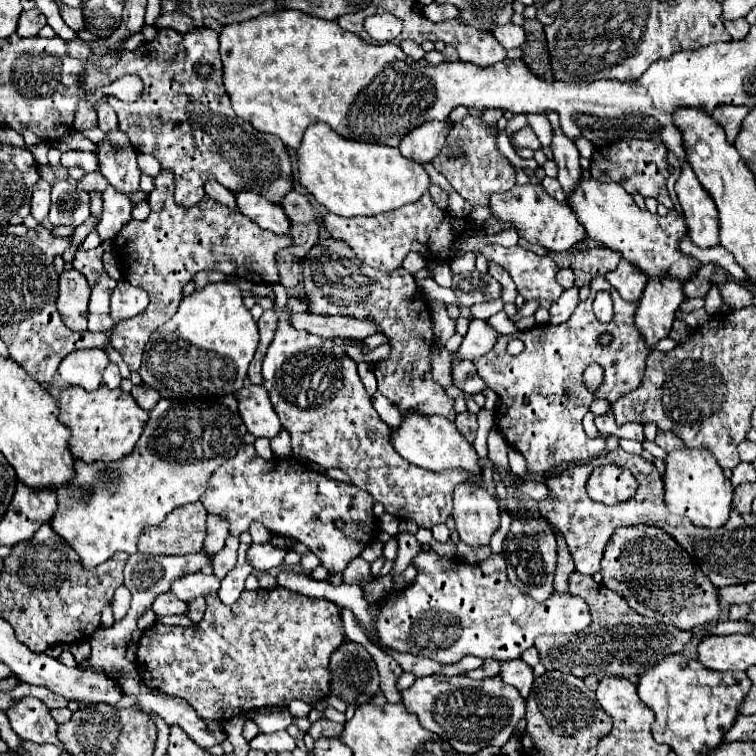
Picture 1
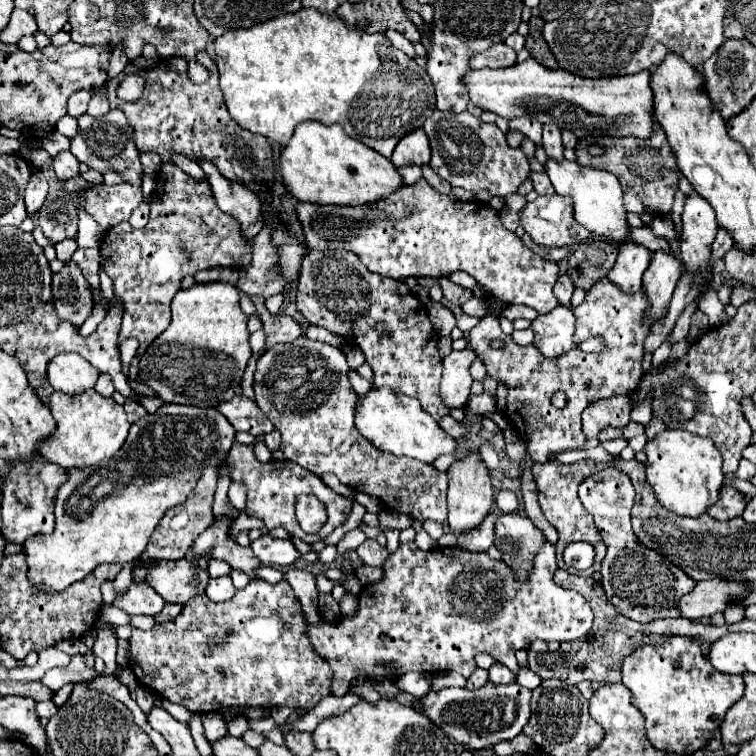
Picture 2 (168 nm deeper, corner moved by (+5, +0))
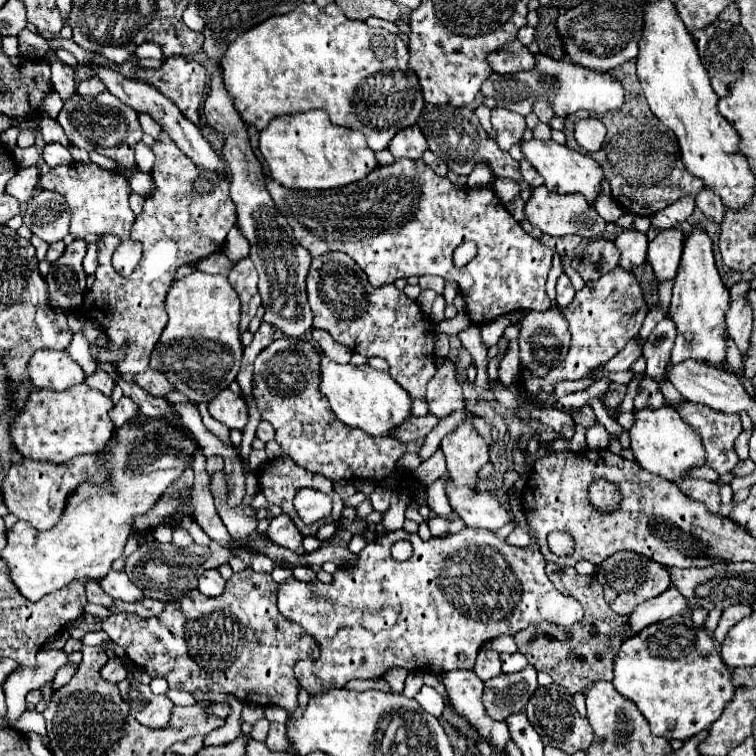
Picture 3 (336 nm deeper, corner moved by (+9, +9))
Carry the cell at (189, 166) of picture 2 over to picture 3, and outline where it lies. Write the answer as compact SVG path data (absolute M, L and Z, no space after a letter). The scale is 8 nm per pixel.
M138 114L138 120L140 120L140 124L142 124L144 134L150 134L152 138L158 138L158 134L160 134L162 128L160 128L148 114Z

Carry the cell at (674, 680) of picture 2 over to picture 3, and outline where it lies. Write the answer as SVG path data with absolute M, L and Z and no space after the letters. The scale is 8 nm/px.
M672 616L660 624L650 624L624 640L614 660L612 684L638 706L652 734L668 740L688 740L708 730L732 698L730 670L720 660L718 646L688 616Z

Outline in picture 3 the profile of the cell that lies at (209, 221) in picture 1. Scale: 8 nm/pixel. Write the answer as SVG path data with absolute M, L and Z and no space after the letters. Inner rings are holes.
M162 132L154 140L152 152L156 156L156 164L150 176L156 184L156 192L144 202L144 208L136 216L130 232L132 240L140 240L144 244L144 256L140 264L132 272L132 278L122 278L120 274L116 274L110 258L114 248L118 246L118 238L102 236L102 240L98 242L100 266L96 270L96 280L86 292L80 308L68 312L76 312L78 316L96 322L106 332L112 350L120 350L124 344L128 346L124 360L116 362L116 370L122 380L138 384L154 396L166 396L176 388L172 388L164 374L154 372L148 364L148 356L152 354L152 348L166 328L166 292L174 280L176 268L184 264L196 264L198 260L222 248L228 230L236 224L236 210L228 196L228 178L196 166L188 156L180 152L180 148L170 140L166 132ZM198 176L212 180L212 196L200 196L194 190L194 180Z

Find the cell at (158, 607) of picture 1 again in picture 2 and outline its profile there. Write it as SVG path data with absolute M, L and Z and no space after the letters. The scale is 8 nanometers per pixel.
M130 585L128 593L118 597L114 605L130 615L158 615L164 607L164 599L148 585Z

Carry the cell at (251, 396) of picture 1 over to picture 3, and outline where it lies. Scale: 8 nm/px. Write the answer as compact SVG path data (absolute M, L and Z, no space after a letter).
M228 388L224 392L220 392L210 404L208 404L208 412L214 420L218 420L220 424L228 426L228 428L238 428L244 430L246 422L248 422L248 408L246 402L242 400L240 394L230 392Z

